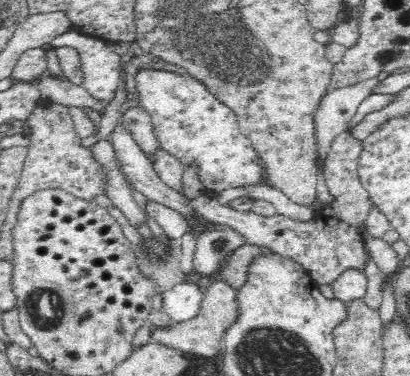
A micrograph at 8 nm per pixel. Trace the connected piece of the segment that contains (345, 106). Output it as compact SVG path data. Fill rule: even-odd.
M375 76L356 85L330 89L323 95L315 110L315 136L318 146L318 163L323 165L331 144L339 134L345 132L359 104L379 84Z

